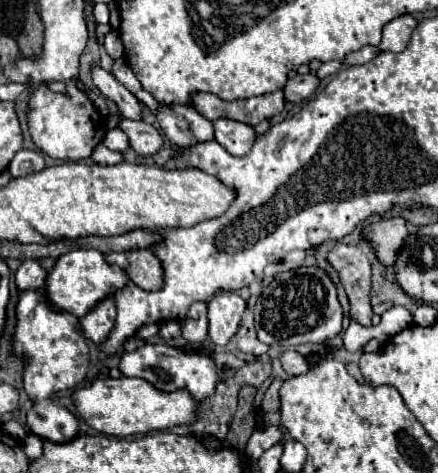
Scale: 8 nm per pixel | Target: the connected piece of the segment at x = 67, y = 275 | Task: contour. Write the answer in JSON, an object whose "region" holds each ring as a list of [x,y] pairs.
{"region":[[[71,250],[55,260],[53,268],[45,278],[45,294],[49,296],[49,304],[55,308],[69,312],[73,316],[85,316],[99,300],[111,296],[117,288],[123,288],[129,282],[127,274],[105,262],[105,256],[97,250]]]}

